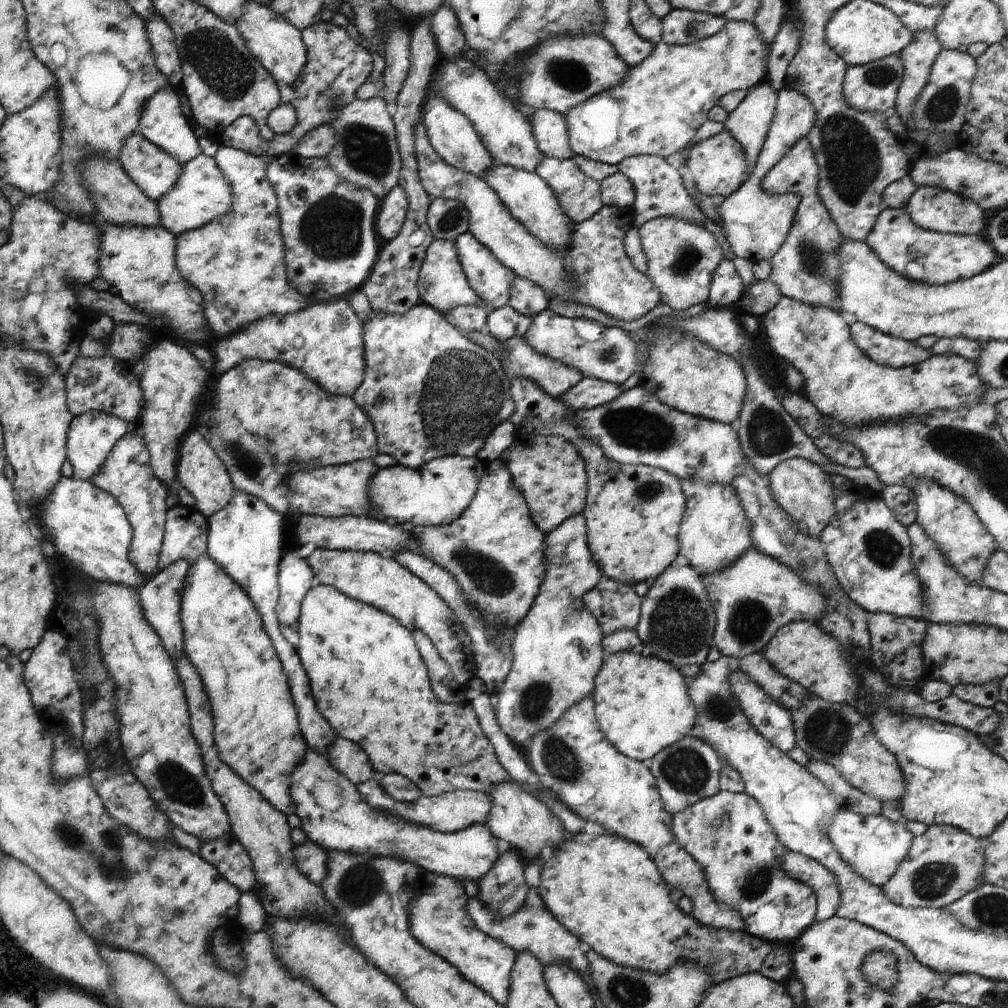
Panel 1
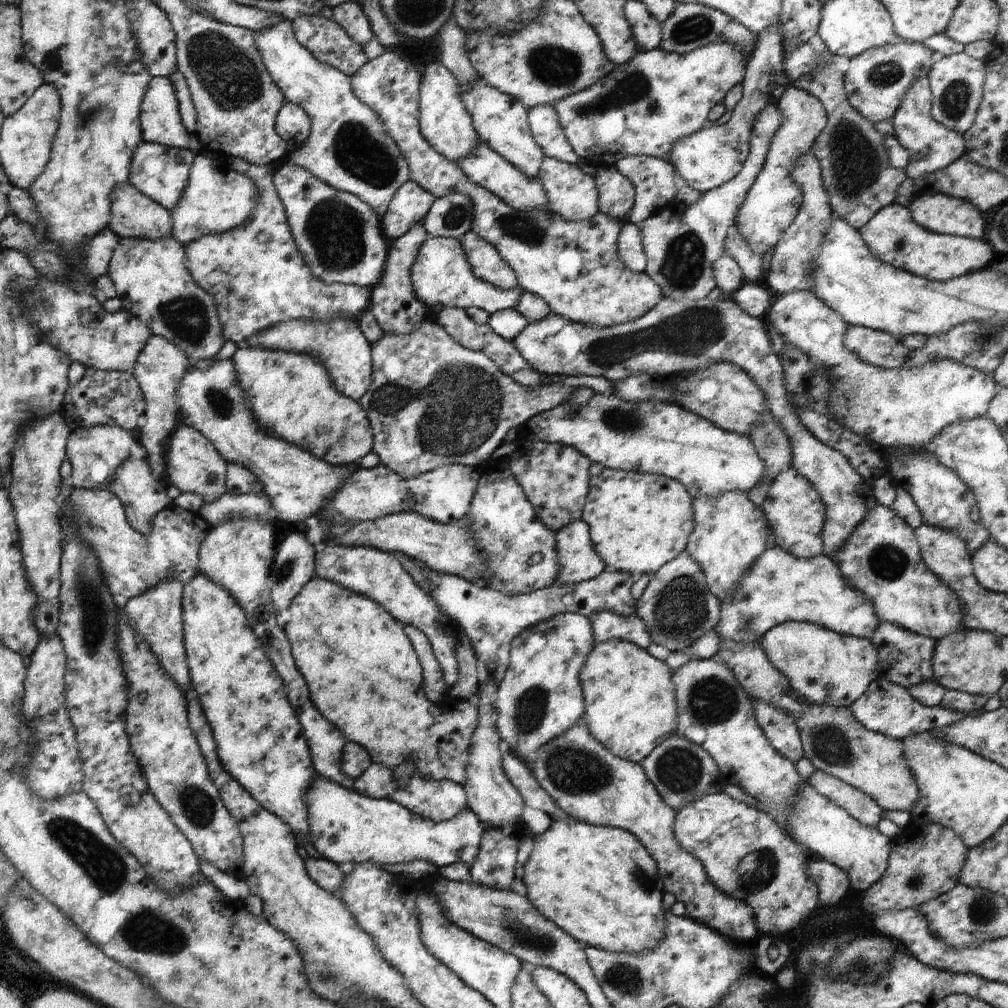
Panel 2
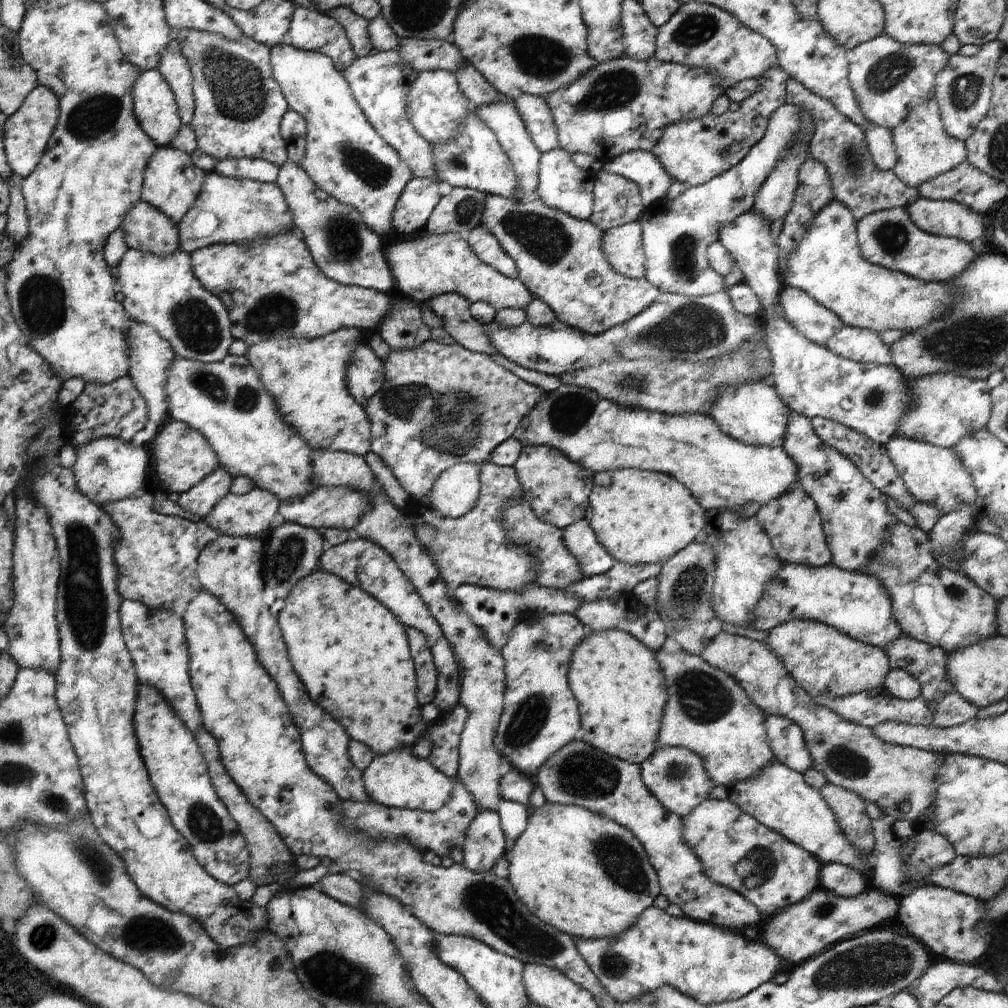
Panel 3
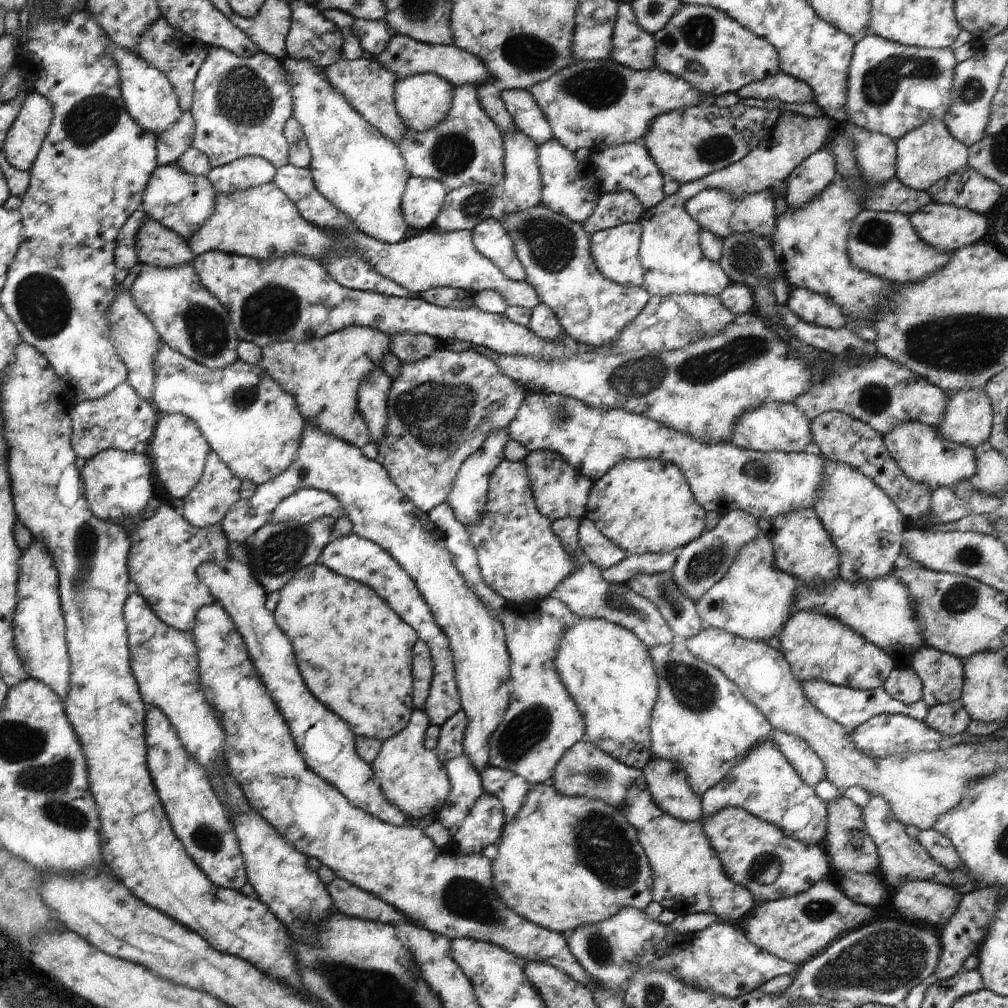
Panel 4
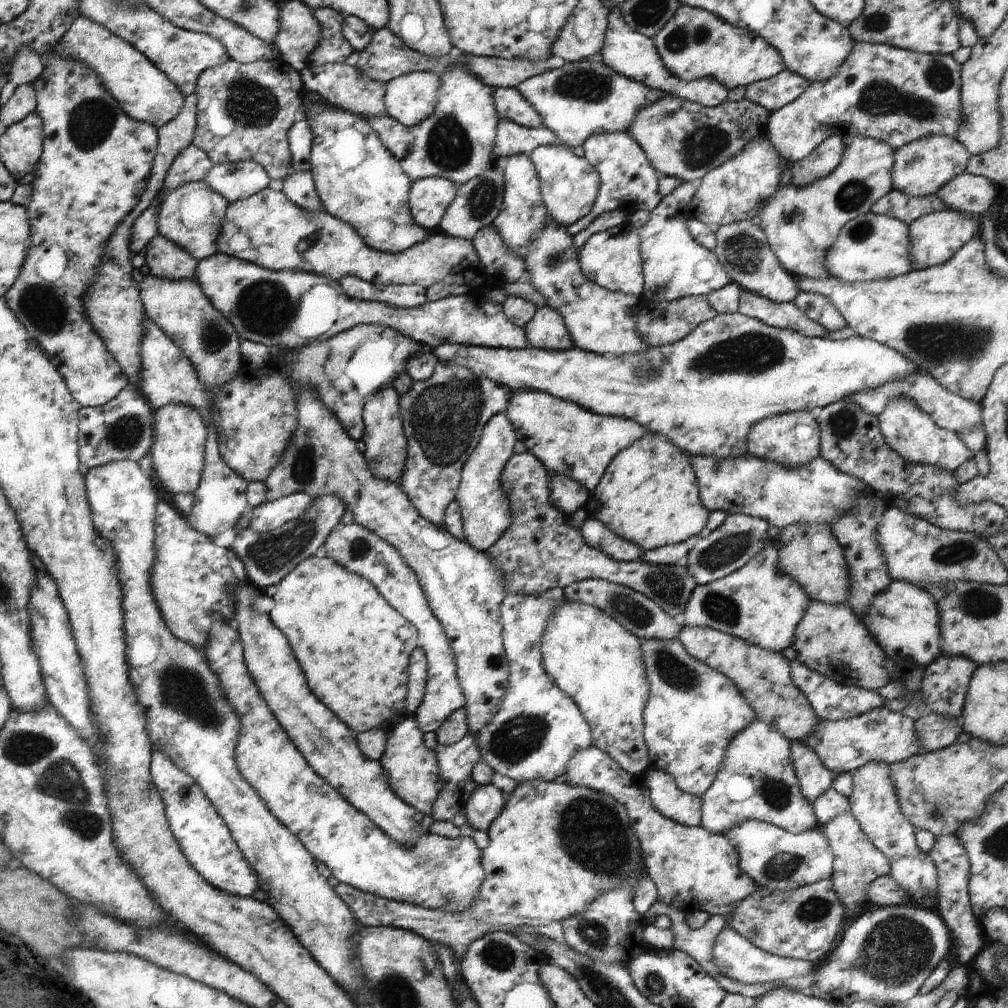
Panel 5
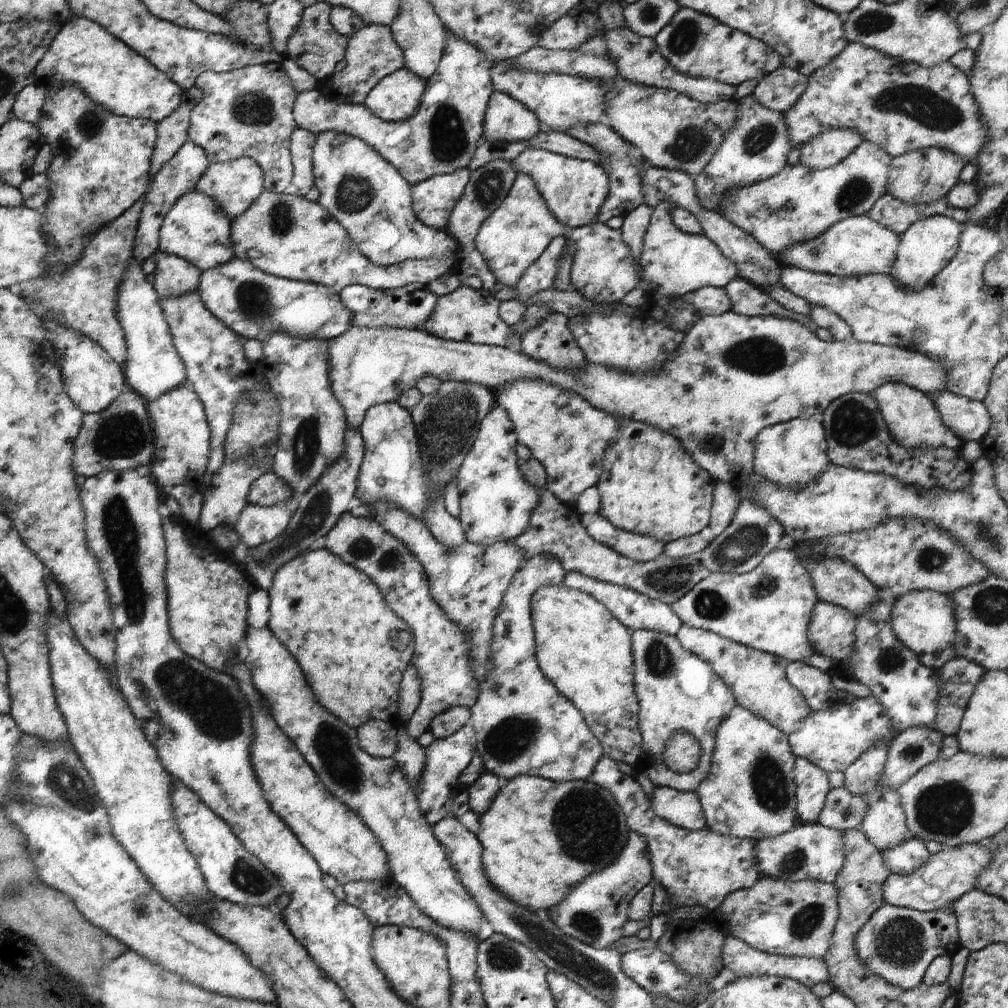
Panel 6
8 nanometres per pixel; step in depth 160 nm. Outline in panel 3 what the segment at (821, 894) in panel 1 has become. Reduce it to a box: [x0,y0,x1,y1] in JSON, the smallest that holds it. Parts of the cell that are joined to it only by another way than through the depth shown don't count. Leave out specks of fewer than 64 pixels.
[819,863,868,896]

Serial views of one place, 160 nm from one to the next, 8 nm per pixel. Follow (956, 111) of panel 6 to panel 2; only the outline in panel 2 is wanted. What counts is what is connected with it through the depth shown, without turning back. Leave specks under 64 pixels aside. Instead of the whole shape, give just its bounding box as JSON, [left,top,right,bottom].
[842,40,939,124]

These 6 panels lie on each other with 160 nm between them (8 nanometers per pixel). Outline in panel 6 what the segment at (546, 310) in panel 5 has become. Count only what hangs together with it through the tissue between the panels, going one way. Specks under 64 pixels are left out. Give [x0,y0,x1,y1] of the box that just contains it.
[516,313,584,372]

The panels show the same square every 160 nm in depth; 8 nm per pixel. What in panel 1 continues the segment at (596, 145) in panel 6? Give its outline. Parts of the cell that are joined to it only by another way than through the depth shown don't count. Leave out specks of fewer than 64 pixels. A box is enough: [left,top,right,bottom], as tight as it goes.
[616,155,704,229]

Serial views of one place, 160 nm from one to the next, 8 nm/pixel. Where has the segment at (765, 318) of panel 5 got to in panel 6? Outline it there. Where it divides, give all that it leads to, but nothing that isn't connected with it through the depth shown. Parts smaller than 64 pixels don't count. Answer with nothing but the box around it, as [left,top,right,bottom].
[723,276,818,332]

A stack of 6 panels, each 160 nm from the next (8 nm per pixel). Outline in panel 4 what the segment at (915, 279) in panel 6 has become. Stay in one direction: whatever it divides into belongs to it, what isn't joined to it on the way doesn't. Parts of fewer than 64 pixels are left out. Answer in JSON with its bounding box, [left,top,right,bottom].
[908,201,987,252]

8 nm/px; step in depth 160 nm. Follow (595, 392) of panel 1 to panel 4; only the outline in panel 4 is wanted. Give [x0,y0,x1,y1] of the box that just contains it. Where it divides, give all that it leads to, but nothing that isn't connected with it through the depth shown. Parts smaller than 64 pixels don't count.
[374,348,525,513]

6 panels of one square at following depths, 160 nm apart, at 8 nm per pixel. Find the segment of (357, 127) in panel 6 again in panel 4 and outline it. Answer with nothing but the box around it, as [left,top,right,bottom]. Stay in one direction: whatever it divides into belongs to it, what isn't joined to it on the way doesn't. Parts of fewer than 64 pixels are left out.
[395,86,504,190]

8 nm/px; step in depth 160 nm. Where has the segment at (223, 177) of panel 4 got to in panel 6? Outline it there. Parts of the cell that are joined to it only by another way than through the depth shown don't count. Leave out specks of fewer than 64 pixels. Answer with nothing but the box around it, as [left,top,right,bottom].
[194,157,265,220]

